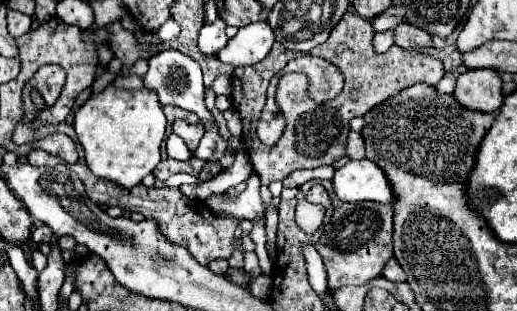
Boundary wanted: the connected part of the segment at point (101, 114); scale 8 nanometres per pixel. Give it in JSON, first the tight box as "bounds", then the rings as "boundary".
{"bounds":[74,75,166,187],"boundary":[[[118,75],[104,91],[92,95],[74,117],[74,131],[94,175],[122,187],[138,185],[160,163],[160,145],[166,137],[166,115],[156,91],[144,87],[138,75]]]}

